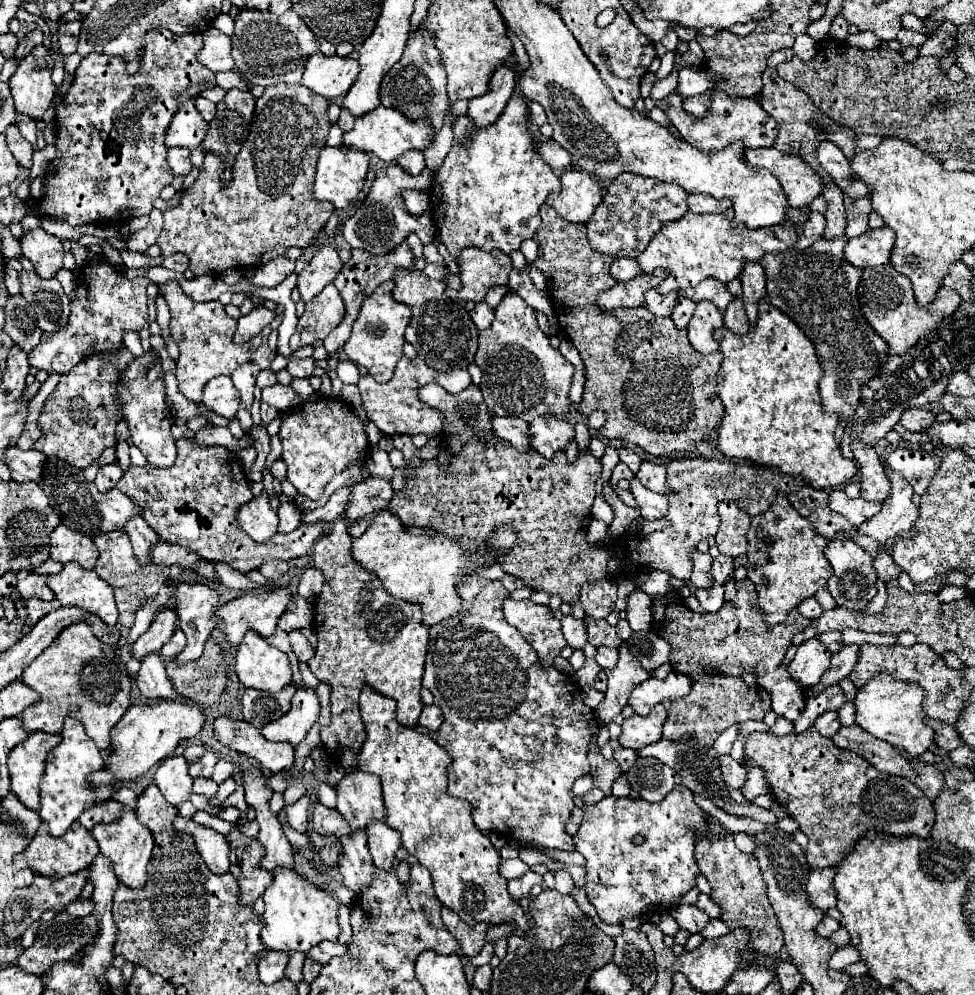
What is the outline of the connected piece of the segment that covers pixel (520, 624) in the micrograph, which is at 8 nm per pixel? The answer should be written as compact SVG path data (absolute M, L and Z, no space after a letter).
M507 599L503 603L505 619L521 631L521 635L531 643L537 651L539 663L543 667L553 665L553 659L567 645L561 633L561 621L555 619L549 607L537 605L533 601L513 601Z

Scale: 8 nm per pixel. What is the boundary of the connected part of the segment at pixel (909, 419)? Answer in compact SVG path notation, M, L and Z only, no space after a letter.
M907 409L901 413L901 419L899 423L907 429L907 431L925 431L931 423L935 421L935 415L927 409Z

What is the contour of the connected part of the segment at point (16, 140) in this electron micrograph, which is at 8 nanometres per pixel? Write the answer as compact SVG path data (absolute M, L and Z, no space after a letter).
M9 125L9 129L5 131L5 135L7 135L9 149L15 155L15 159L19 161L19 165L23 165L23 167L29 169L31 167L31 153L33 153L31 143L19 133L17 125Z

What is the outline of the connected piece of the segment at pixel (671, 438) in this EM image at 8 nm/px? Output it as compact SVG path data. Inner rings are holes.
M547 203L541 205L541 219L543 223L537 231L537 243L541 255L533 261L533 265L545 273L559 329L577 347L587 369L587 383L579 411L583 415L591 415L593 411L603 411L607 415L607 421L599 429L601 437L625 439L629 443L637 443L641 449L645 449L649 455L655 457L677 451L691 453L699 443L705 443L709 445L711 451L705 453L705 457L715 457L719 461L727 459L717 451L715 443L724 412L723 403L717 395L717 371L723 359L721 351L715 353L695 351L685 331L677 329L669 317L667 319L653 317L645 307L615 309L613 313L601 311L596 298L601 291L615 283L609 275L609 265L615 261L615 257L595 251L587 241L587 225L569 223L561 219L561 215Z

